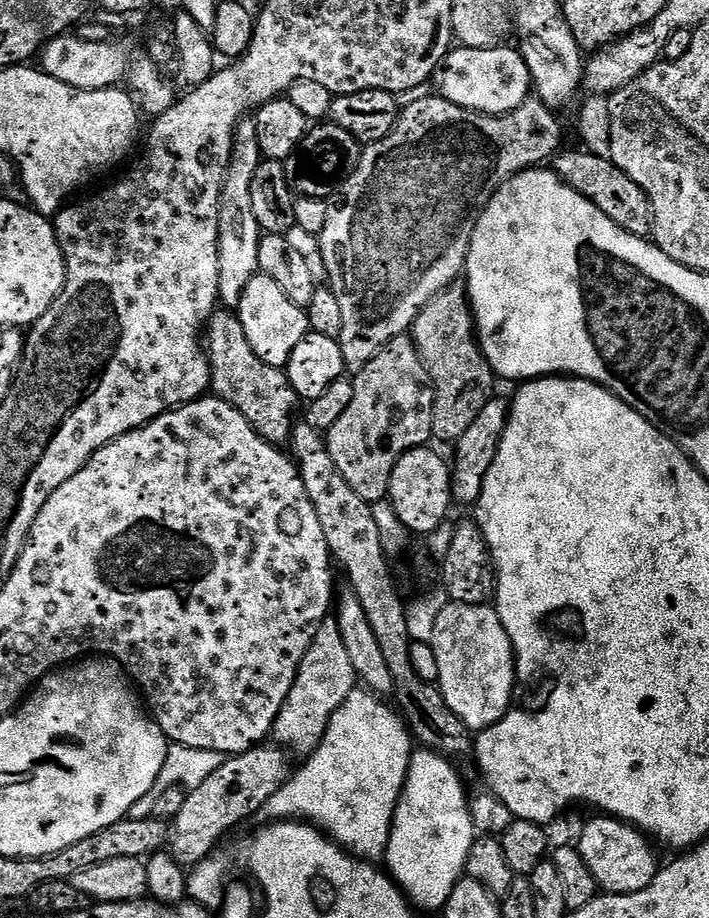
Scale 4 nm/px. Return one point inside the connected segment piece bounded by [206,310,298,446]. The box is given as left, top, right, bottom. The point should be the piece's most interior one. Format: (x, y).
(262, 394)

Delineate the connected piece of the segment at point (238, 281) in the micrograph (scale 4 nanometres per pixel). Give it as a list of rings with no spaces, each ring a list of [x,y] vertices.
[[[245,118],[236,127],[236,137],[232,140],[232,157],[228,163],[228,173],[224,176],[218,206],[219,303],[228,310],[239,309],[246,282],[250,282],[250,278],[254,278],[260,272],[257,248],[262,233],[258,226],[258,218],[254,218],[254,210],[250,206],[250,182],[254,182],[254,170],[258,170],[261,159],[256,121]]]

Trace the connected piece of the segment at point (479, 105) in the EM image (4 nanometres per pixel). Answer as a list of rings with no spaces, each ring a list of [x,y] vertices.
[[[453,47],[436,70],[435,91],[443,100],[454,102],[454,106],[462,106],[472,112],[482,112],[486,116],[501,116],[518,110],[518,106],[530,99],[530,93],[533,91],[532,75],[530,70],[526,70],[526,62],[519,50],[508,47]]]

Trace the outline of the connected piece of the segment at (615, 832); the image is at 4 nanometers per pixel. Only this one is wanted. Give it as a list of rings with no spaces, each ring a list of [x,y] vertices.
[[[596,814],[596,817],[581,830],[578,841],[580,853],[590,874],[596,880],[597,889],[613,896],[629,896],[650,886],[658,871],[656,852],[651,846],[653,847],[649,837],[639,828],[607,814]]]

